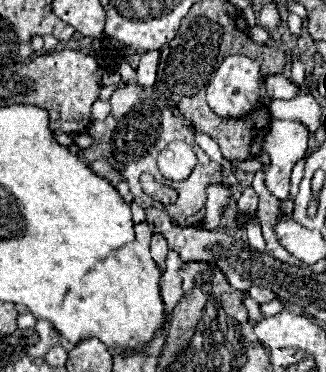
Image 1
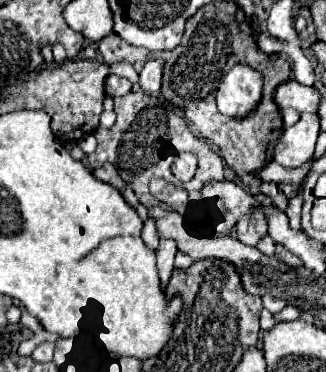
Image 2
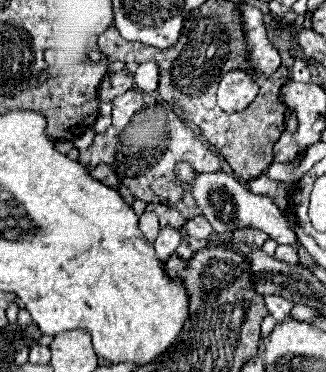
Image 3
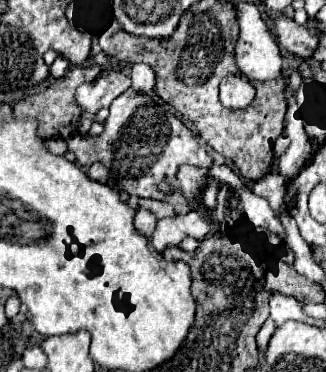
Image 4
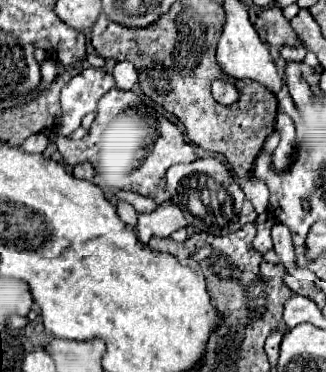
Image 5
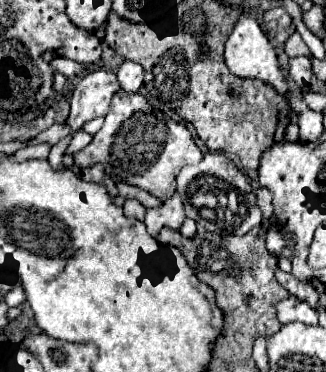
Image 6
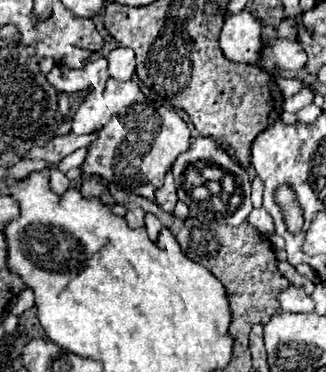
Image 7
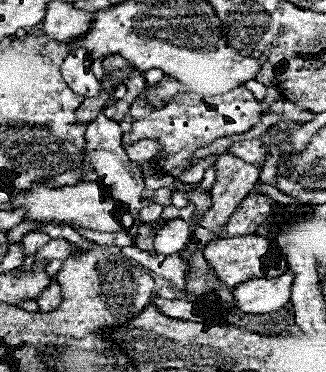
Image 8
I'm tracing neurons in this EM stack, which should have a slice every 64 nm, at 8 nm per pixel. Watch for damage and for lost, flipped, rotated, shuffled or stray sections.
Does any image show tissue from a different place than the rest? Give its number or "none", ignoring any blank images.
8

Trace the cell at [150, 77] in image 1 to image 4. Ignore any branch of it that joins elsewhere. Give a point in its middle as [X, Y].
[143, 78]

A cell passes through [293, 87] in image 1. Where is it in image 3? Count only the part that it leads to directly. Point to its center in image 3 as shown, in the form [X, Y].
[311, 101]

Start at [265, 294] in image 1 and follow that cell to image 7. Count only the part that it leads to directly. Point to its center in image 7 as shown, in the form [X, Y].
[295, 300]

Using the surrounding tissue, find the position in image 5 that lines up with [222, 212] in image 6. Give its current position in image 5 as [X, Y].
[211, 210]

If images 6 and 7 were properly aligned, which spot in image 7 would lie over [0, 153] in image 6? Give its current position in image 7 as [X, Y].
[4, 165]

